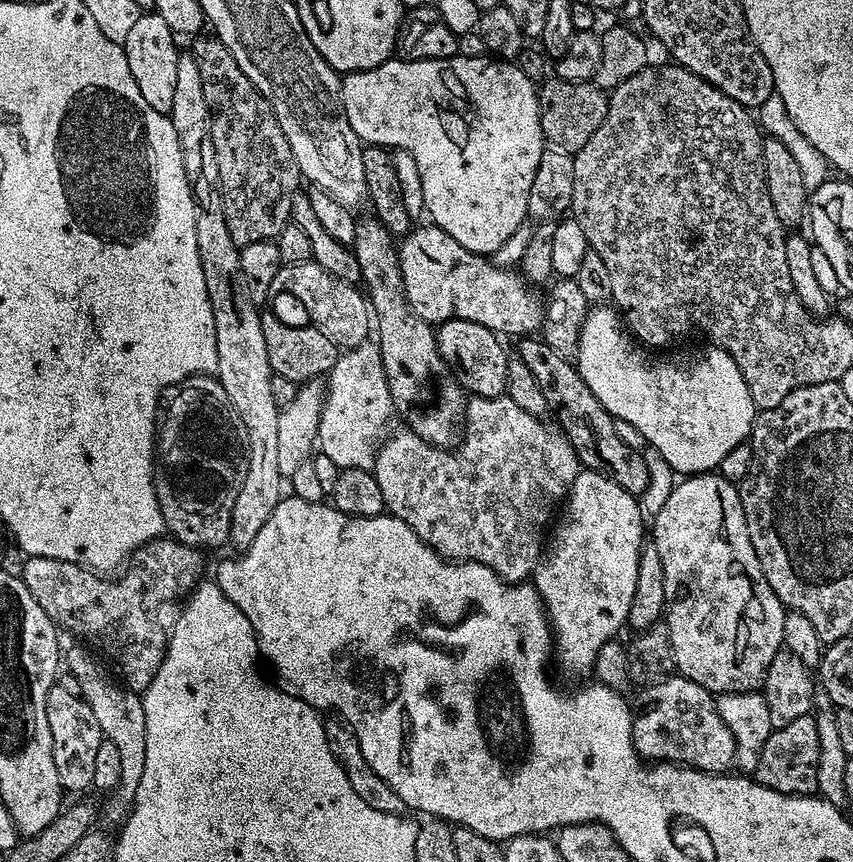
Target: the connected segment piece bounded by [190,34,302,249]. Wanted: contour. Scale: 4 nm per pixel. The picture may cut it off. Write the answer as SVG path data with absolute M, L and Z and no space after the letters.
M204 34L190 48L190 55L198 64L198 74L202 76L202 94L206 94L206 106L210 110L210 134L214 138L214 150L218 158L218 178L220 193L224 199L226 226L230 226L230 238L239 248L250 246L263 240L275 241L276 235L290 223L292 195L301 187L300 168L294 162L290 142L282 134L282 126L270 106L270 102L242 74L242 66L234 62L234 54L215 35Z

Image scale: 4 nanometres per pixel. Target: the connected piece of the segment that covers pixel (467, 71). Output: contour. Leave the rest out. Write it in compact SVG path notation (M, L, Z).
M452 56L449 60L402 60L389 58L376 68L361 72L347 73L340 82L340 97L344 103L344 113L354 130L354 134L365 145L383 146L389 150L401 148L414 158L418 166L418 178L422 178L422 194L427 215L432 215L431 223L442 229L450 238L457 240L466 250L481 254L491 254L514 234L514 230L525 227L528 220L528 199L534 174L538 174L538 162L542 158L546 141L540 121L540 98L537 85L517 65L495 58L483 56Z

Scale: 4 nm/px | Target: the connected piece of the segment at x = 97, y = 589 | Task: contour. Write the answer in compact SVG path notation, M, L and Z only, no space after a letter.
M157 538L136 549L134 559L127 565L128 573L121 580L102 578L101 573L93 572L90 568L83 568L81 564L41 556L27 557L23 561L24 569L19 569L18 575L24 581L26 590L34 594L34 602L38 602L42 610L46 610L53 624L61 629L69 628L80 636L88 636L89 642L97 648L95 649L97 653L105 652L108 655L107 663L115 669L119 679L133 692L143 694L150 686L150 682L154 682L154 674L158 674L164 661L164 651L168 648L170 632L166 624L164 628L160 615L163 614L167 604L180 599L183 601L192 589L201 583L203 576L200 575L204 572L204 556L205 553L201 549L191 548L189 544L183 544L171 538Z

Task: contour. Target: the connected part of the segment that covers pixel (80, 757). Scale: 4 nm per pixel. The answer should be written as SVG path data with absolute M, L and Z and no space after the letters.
M54 686L50 690L50 694L46 694L46 722L50 722L50 738L52 739L52 745L54 746L54 766L58 766L58 782L60 783L61 789L65 793L68 792L80 792L76 794L84 794L92 788L92 783L94 782L94 758L98 755L98 746L104 741L104 735L102 730L98 726L98 718L94 718L94 710L90 710L90 706L86 701L84 701L83 696L78 694L70 694L67 690L62 690L61 688Z

